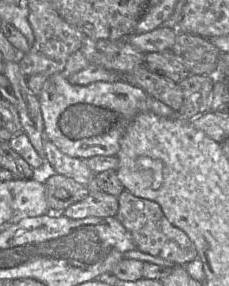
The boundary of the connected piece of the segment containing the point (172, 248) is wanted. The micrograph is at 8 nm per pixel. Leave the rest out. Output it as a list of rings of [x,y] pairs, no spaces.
[[[126,189],[118,196],[118,200],[119,210],[116,217],[130,232],[137,249],[183,266],[198,258],[193,241],[183,230],[169,222],[158,203],[134,196]]]

